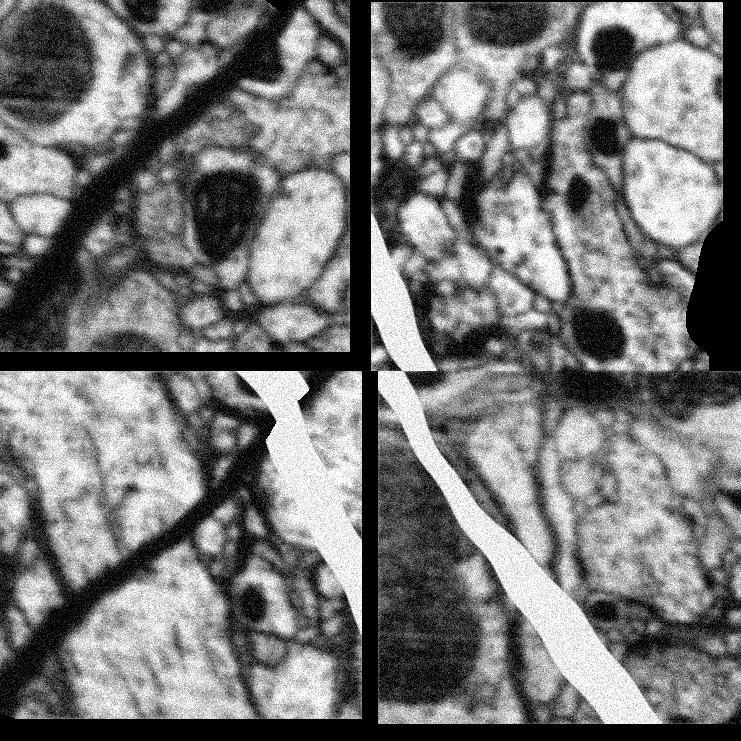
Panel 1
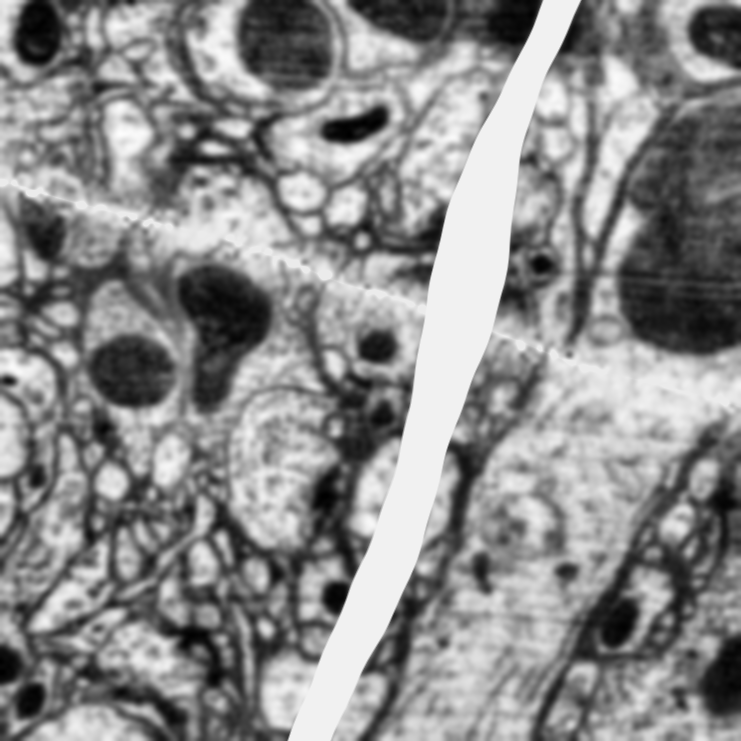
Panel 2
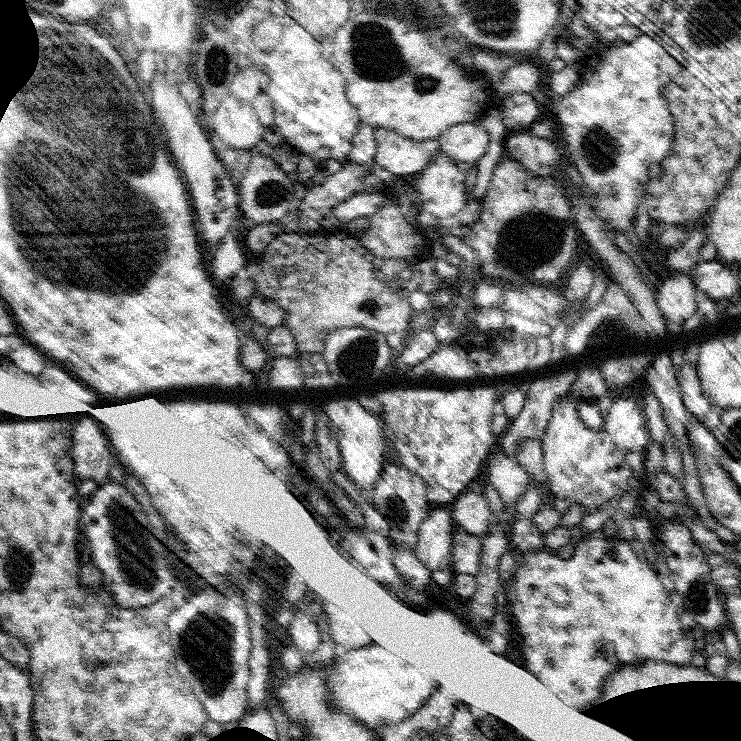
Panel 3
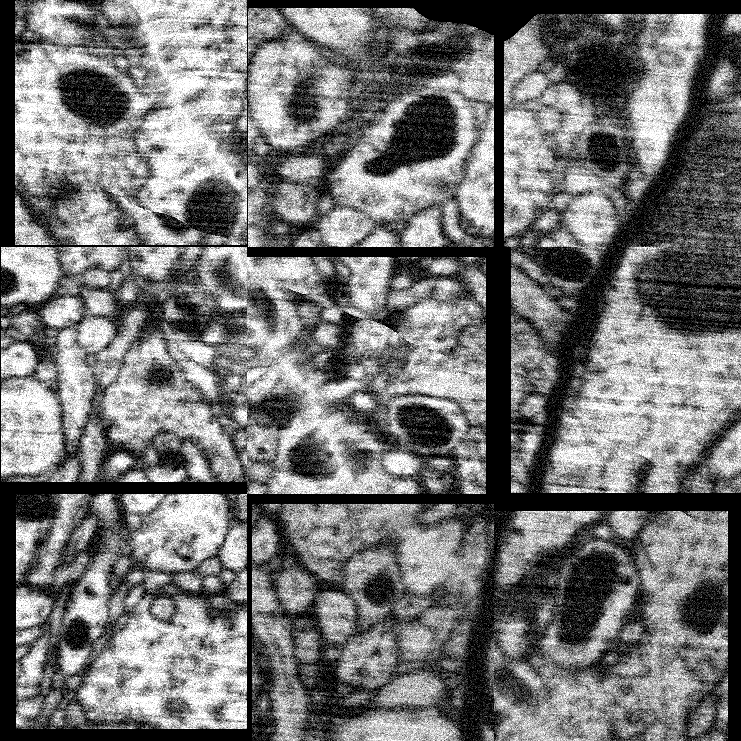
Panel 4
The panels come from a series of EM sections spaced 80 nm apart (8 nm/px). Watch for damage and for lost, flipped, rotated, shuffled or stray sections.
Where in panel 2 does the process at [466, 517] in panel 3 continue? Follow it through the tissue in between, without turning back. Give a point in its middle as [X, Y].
[258, 572]

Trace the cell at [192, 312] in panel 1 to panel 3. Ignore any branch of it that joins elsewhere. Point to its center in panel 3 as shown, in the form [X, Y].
[678, 299]

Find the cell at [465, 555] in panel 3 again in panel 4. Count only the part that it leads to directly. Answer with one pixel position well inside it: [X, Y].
[307, 645]

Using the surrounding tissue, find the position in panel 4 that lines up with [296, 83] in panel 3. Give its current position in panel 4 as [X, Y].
[519, 163]

